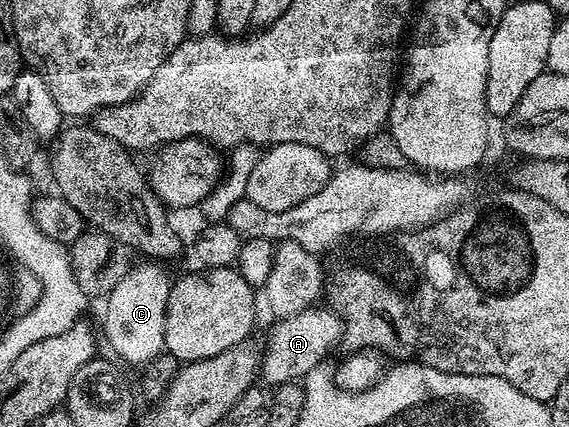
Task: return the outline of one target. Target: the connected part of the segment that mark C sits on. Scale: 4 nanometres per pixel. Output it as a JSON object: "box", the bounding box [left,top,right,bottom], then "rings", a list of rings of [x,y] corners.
{"box":[105,262,172,365],"rings":[[[142,262],[135,263],[124,278],[108,296],[105,297],[106,303],[106,340],[110,343],[110,348],[115,352],[115,357],[123,356],[130,364],[149,365],[158,356],[163,354],[166,347],[164,338],[164,322],[166,321],[166,307],[168,306],[168,294],[172,283],[171,277],[166,277],[166,272],[159,263]]]}

